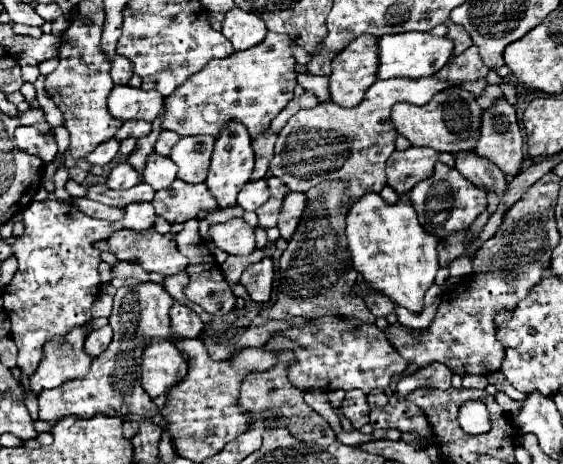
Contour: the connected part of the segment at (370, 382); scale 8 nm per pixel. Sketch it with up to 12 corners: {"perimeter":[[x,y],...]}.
{"perimeter":[[325,316],[299,342],[299,390],[385,392],[407,368],[375,324]]}

